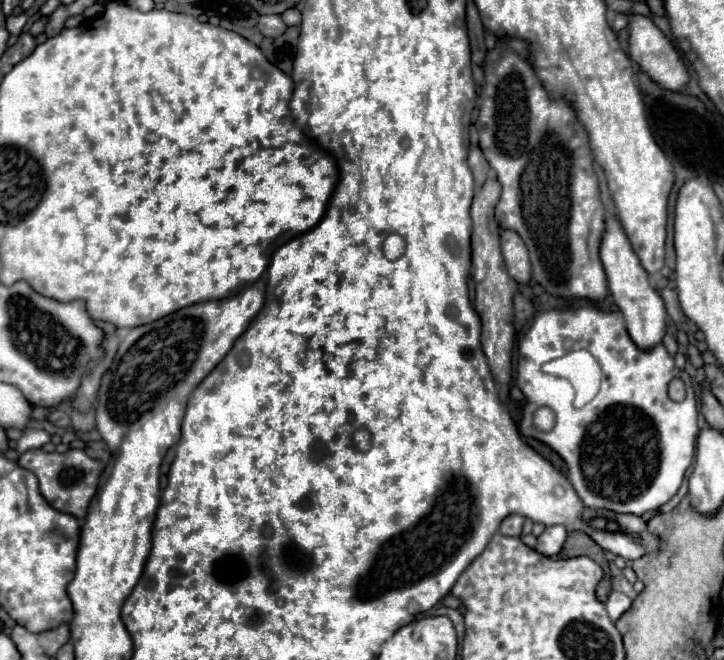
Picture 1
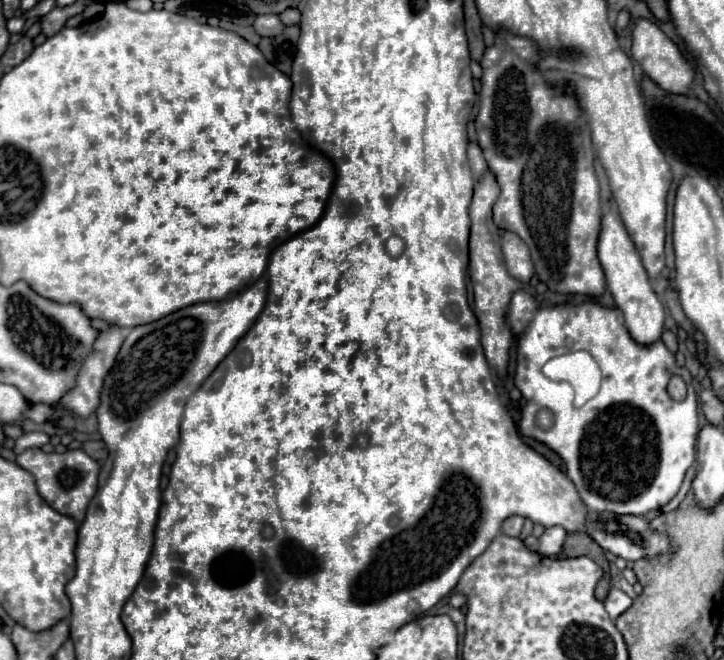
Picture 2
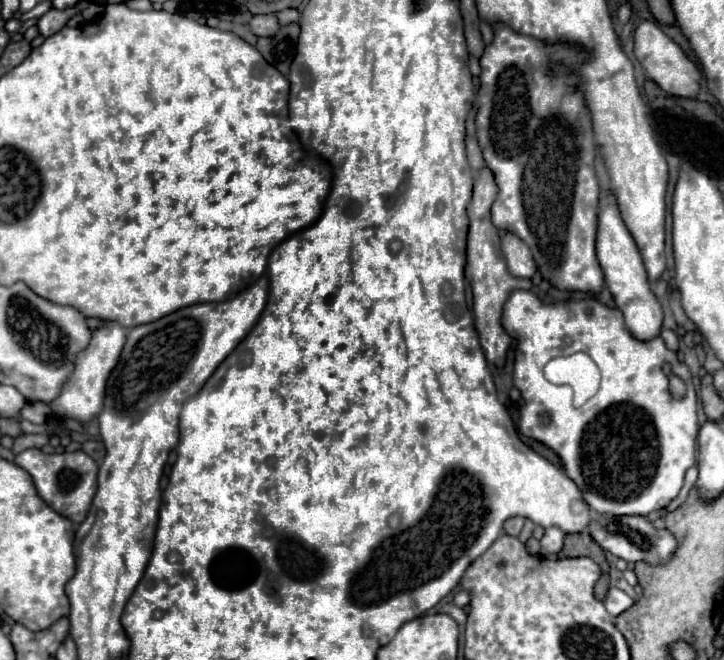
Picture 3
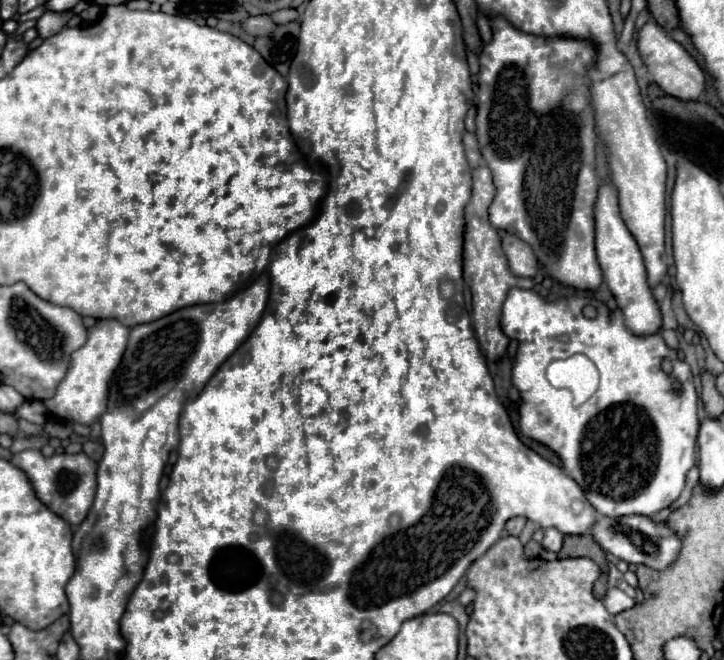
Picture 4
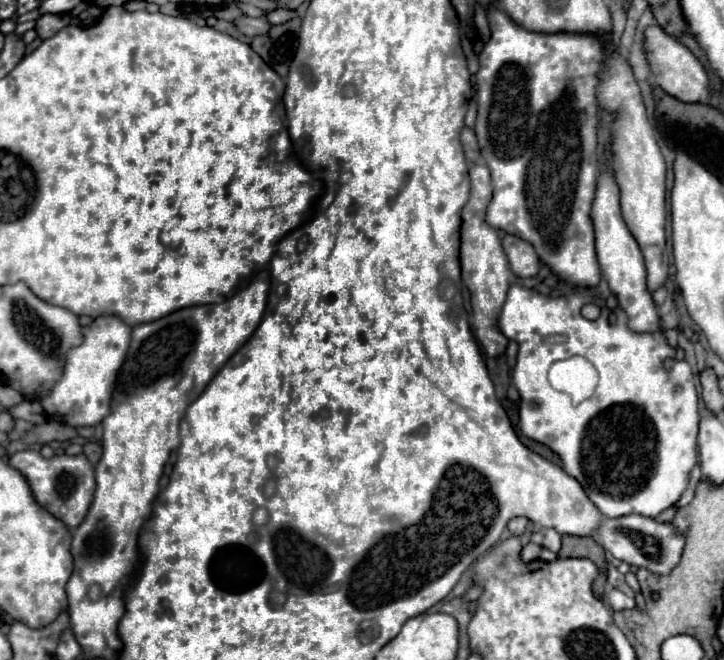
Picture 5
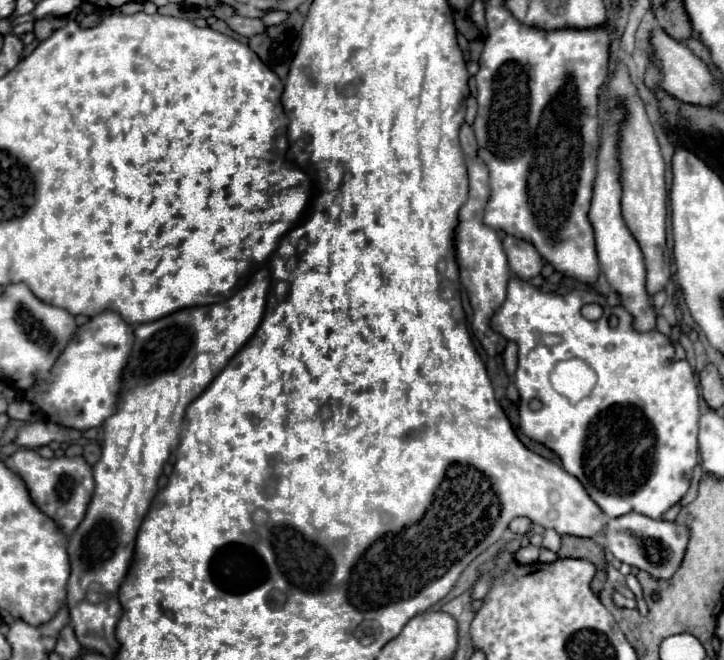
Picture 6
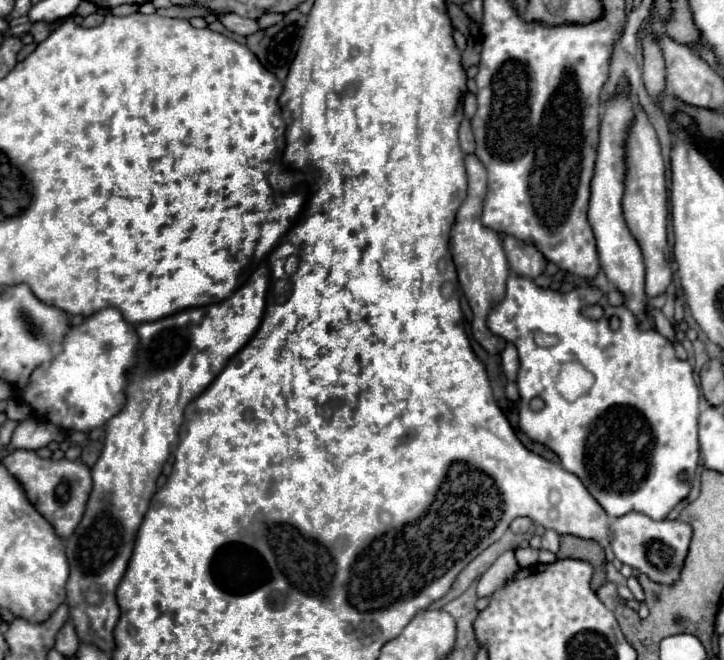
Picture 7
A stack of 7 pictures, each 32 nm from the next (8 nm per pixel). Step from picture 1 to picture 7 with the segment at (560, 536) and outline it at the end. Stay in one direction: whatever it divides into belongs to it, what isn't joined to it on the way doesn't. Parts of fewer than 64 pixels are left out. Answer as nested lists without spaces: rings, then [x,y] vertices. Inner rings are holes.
[[[546,530],[542,536],[542,550],[558,552],[558,546],[560,546],[560,536],[554,530]]]

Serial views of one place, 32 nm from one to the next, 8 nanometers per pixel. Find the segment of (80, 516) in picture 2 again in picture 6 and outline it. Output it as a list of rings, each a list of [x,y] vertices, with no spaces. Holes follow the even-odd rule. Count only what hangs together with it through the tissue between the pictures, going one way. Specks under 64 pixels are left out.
[[[18,450],[12,456],[8,456],[4,464],[24,480],[32,502],[50,520],[54,520],[64,534],[72,534],[72,530],[82,522],[86,506],[94,490],[92,468],[86,464],[86,460],[82,456],[78,458],[62,456],[62,458],[46,460],[36,450]]]

